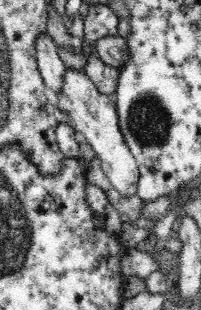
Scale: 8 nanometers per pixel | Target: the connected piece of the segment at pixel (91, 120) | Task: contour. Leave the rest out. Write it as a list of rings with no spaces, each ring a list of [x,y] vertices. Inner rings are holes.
[[[66,67],[62,88],[56,93],[56,98],[58,98],[56,107],[60,112],[60,117],[64,119],[67,116],[75,132],[84,135],[85,142],[90,144],[96,156],[101,160],[102,170],[109,178],[111,185],[122,196],[137,194],[139,168],[120,130],[116,101],[101,93],[85,74],[85,70],[71,70],[68,67]]]

